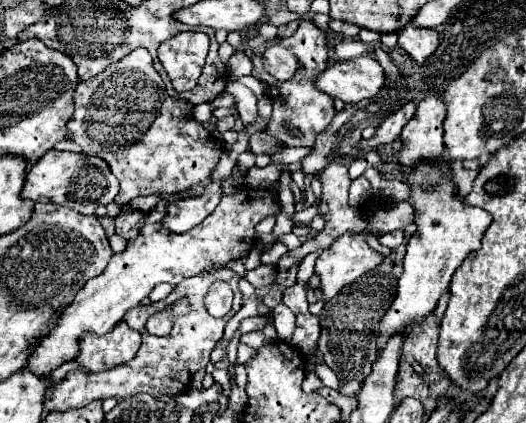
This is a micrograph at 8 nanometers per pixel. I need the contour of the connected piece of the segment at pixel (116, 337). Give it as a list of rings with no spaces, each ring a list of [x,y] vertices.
[[[119,322],[103,338],[85,334],[81,338],[81,352],[75,362],[85,366],[89,372],[103,372],[129,362],[137,354],[139,346],[141,334],[137,330],[131,330],[125,322]]]

